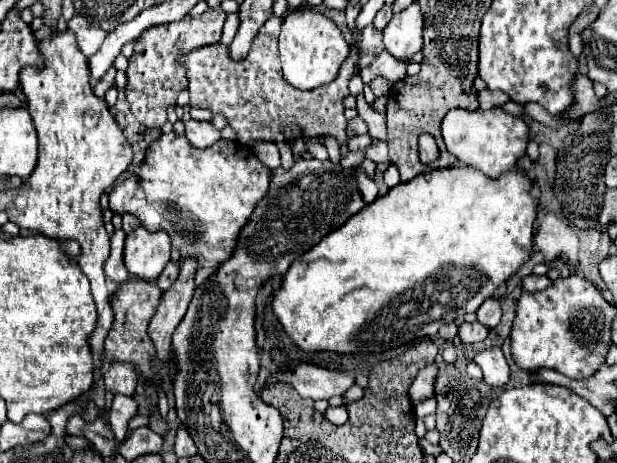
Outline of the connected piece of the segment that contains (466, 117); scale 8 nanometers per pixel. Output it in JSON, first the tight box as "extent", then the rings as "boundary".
{"extent":[442,109,528,179],"boundary":[[[450,109],[442,119],[442,137],[446,149],[462,163],[482,171],[484,175],[496,179],[502,173],[514,169],[518,157],[526,153],[528,127],[520,117],[508,115],[502,109]]]}

